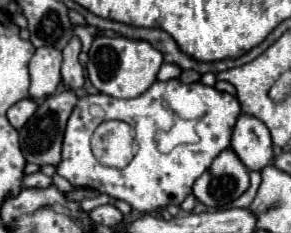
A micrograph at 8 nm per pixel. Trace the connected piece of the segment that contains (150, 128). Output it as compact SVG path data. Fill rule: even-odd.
M177 79L155 81L143 95L133 99L115 99L111 95L85 95L77 101L63 139L63 161L57 167L57 173L65 177L71 185L77 187L95 187L99 193L105 193L113 199L127 201L133 209L149 213L157 207L181 205L181 201L191 193L195 179L207 171L211 161L231 145L231 131L241 115L239 103L233 95L207 87L203 83L185 85ZM175 119L195 121L195 133L199 141L193 145L181 145L173 153L161 153L155 143L157 131L167 131L173 127ZM103 121L125 121L135 129L135 139L139 145L137 155L123 169L101 165L91 153L91 135Z

